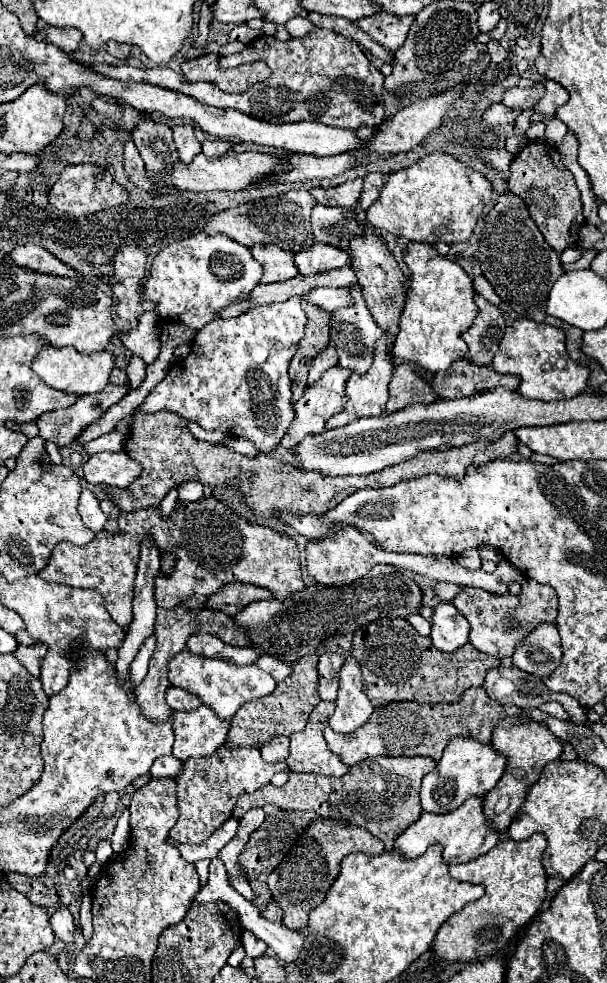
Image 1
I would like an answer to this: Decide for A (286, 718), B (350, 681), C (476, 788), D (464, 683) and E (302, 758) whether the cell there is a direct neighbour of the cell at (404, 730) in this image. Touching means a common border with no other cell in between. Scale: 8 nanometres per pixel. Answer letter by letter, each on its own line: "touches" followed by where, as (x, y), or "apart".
A: apart
B: touches (352, 731)
C: touches (462, 736)
D: touches (427, 702)
E: touches (331, 750)

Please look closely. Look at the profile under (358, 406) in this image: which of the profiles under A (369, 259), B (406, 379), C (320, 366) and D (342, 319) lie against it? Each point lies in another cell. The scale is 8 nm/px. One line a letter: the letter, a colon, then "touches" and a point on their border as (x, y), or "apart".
A: touches (386, 342)
B: touches (388, 390)
C: apart
D: touches (372, 359)

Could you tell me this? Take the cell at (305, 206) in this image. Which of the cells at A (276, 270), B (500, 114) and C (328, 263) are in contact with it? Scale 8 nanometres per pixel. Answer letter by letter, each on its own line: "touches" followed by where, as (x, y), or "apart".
A: touches (274, 245)
B: apart
C: touches (305, 248)

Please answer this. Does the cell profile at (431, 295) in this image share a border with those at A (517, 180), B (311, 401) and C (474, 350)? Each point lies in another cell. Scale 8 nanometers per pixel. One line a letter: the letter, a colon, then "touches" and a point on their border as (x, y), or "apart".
A: apart
B: apart
C: touches (469, 326)

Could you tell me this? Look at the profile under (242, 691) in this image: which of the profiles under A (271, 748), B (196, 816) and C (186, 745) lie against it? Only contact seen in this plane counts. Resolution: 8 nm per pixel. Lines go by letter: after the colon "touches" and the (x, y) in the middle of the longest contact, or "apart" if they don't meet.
A: apart
B: apart
C: touches (215, 712)

